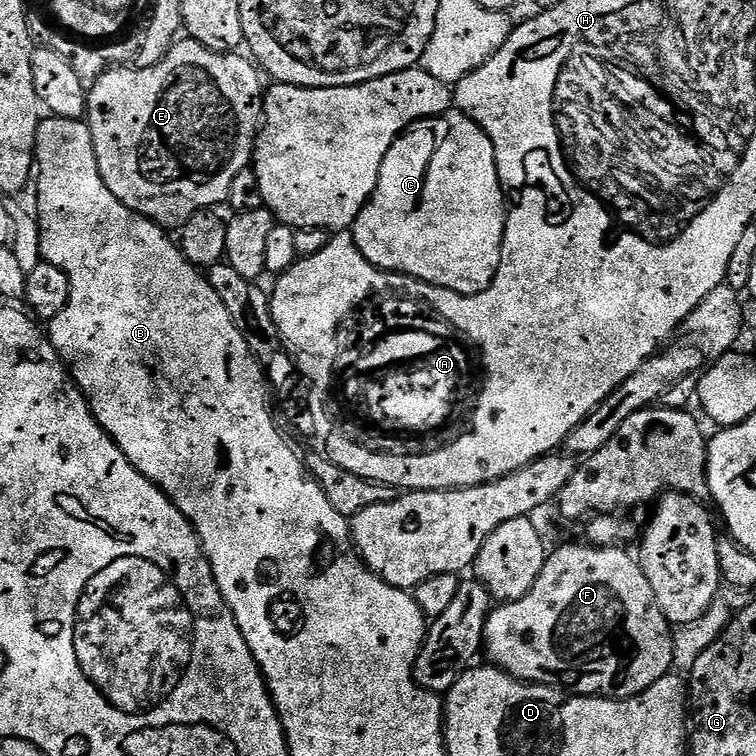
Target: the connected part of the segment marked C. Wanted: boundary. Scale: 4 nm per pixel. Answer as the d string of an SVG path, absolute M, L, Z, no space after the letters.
M449 110L442 116L430 116L426 120L418 120L408 131L397 136L382 162L382 170L375 190L368 197L368 202L358 214L358 218L352 223L350 235L368 262L381 272L401 272L404 276L413 276L416 280L450 290L457 296L478 296L482 290L486 290L492 285L496 277L496 271L500 265L500 255L504 249L505 227L506 189L500 183L500 166L496 163L494 146L488 135L481 130L480 125L474 123L469 116L465 116L459 110Z

